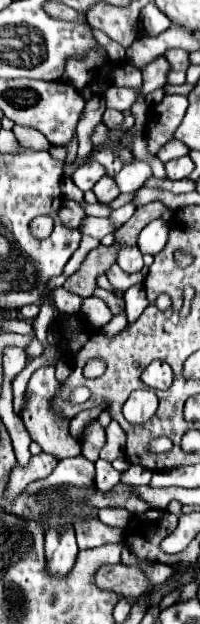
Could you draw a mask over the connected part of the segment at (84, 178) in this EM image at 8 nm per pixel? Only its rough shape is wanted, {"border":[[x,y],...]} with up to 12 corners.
{"border":[[89,162],[73,174],[75,186],[91,190],[105,176],[99,162]]}

